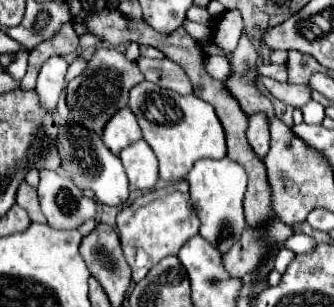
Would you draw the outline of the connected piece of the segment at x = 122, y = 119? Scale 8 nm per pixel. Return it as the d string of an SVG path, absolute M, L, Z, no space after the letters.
M121 108L103 128L103 142L111 152L119 154L123 146L129 146L141 138L139 124L129 108Z

